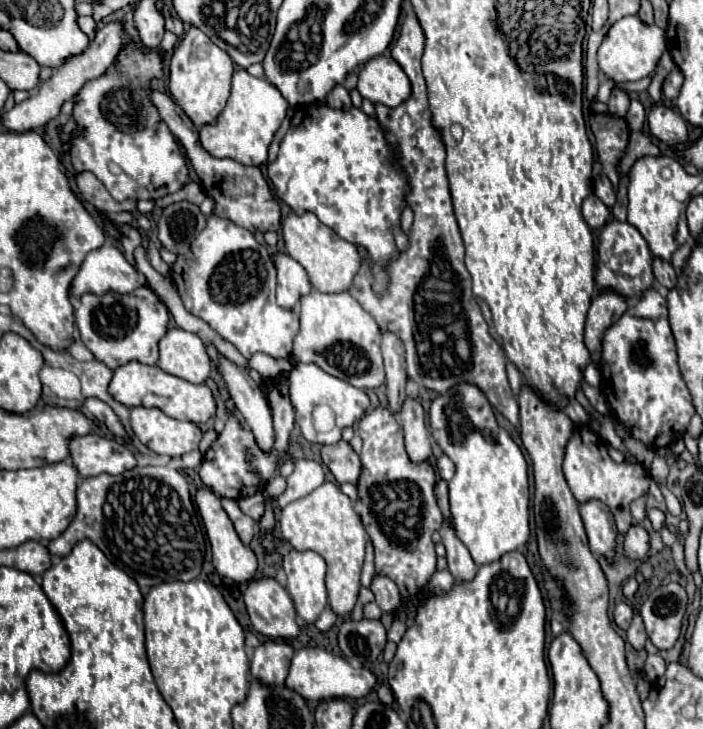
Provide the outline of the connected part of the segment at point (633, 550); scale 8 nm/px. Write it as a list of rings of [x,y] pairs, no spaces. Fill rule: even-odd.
[[[629,527],[625,535],[625,555],[629,559],[643,559],[649,549],[649,535],[641,527]]]

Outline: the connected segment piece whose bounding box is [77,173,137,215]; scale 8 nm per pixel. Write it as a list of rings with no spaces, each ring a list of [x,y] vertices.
[[[79,173],[77,189],[85,201],[89,201],[95,209],[105,211],[109,215],[115,215],[119,211],[133,211],[135,203],[137,203],[137,201],[123,201],[123,203],[113,201],[113,197],[109,197],[107,189],[101,185],[101,181],[97,181],[97,177],[93,173]]]

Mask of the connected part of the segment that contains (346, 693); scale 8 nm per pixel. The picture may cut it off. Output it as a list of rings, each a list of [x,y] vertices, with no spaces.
[[[303,647],[295,651],[295,655],[291,657],[285,685],[295,693],[299,693],[303,699],[315,699],[315,701],[331,699],[331,697],[359,699],[373,689],[375,675],[369,669],[353,669],[343,657],[335,657],[323,649]]]

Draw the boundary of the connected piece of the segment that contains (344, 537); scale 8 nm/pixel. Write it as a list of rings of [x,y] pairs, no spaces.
[[[325,481],[319,489],[309,493],[303,499],[297,499],[283,507],[279,517],[279,533],[291,543],[297,551],[315,551],[327,563],[327,595],[329,605],[335,615],[347,617],[359,595],[359,575],[365,559],[367,533],[359,521],[359,515],[353,511],[353,505],[347,495],[339,491],[335,483]]]

